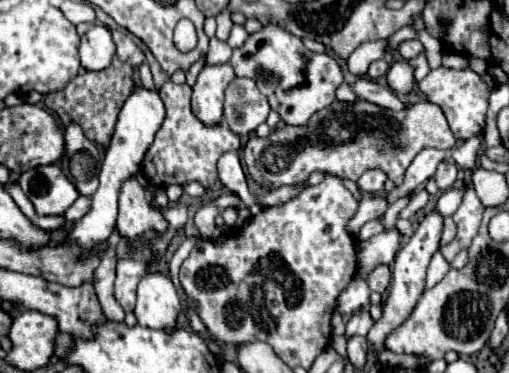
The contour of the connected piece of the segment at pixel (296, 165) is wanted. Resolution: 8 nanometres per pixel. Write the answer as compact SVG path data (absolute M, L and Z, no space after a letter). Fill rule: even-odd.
M357 99L355 103L333 101L333 105L317 111L307 125L301 127L283 125L281 129L277 127L265 139L251 135L247 145L243 147L243 159L247 163L247 171L253 177L253 181L265 189L301 183L313 171L323 171L349 181L357 181L369 169L381 169L395 185L401 185L405 169L419 151L423 151L425 147L451 149L455 143L457 141L449 131L443 111L429 101L409 105L403 111L389 111ZM309 133L357 133L357 135L349 143L327 147L323 143L315 145L307 143L305 137Z

